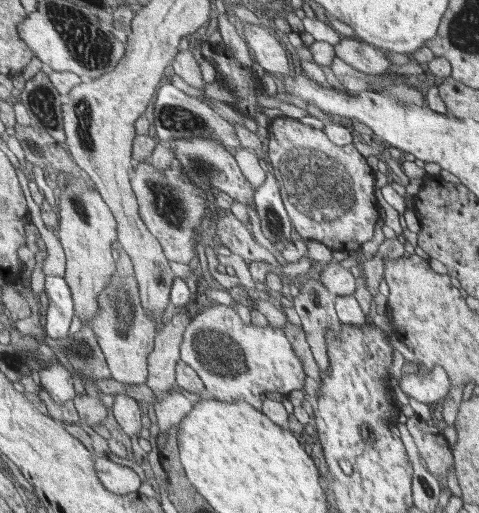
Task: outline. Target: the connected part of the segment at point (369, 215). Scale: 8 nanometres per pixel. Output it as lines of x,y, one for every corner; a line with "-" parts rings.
277,117
268,129
267,165
282,183
283,203
295,231
333,249
356,250
377,233
381,206
377,199
377,177
357,143
336,145
323,130
293,117

